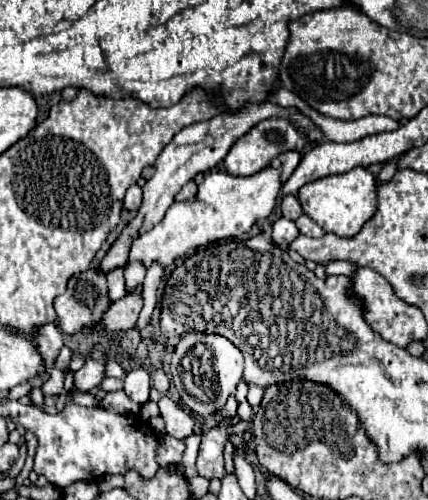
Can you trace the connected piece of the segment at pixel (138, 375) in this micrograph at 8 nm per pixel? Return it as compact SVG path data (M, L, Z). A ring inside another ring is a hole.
M143 367L129 371L123 379L123 391L135 403L145 403L149 399L149 387L151 387L151 379Z

